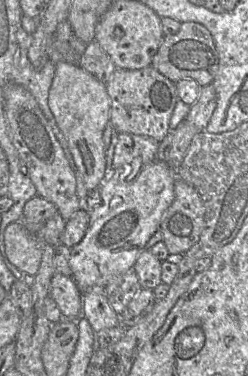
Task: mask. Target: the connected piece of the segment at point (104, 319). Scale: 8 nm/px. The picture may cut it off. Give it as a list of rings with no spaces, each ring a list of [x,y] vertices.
[[[93,288],[82,293],[81,316],[88,320],[97,335],[121,324],[120,316],[110,306],[104,288]]]

